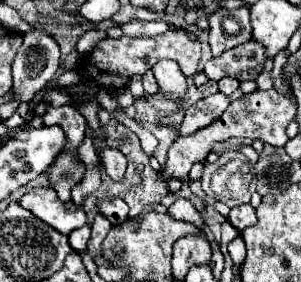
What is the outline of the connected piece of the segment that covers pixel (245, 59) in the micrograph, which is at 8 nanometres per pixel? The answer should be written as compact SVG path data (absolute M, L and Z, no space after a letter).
M249 40L217 58L211 58L203 70L211 80L221 80L225 76L233 76L237 80L255 80L263 72L265 60L265 46L257 40Z

